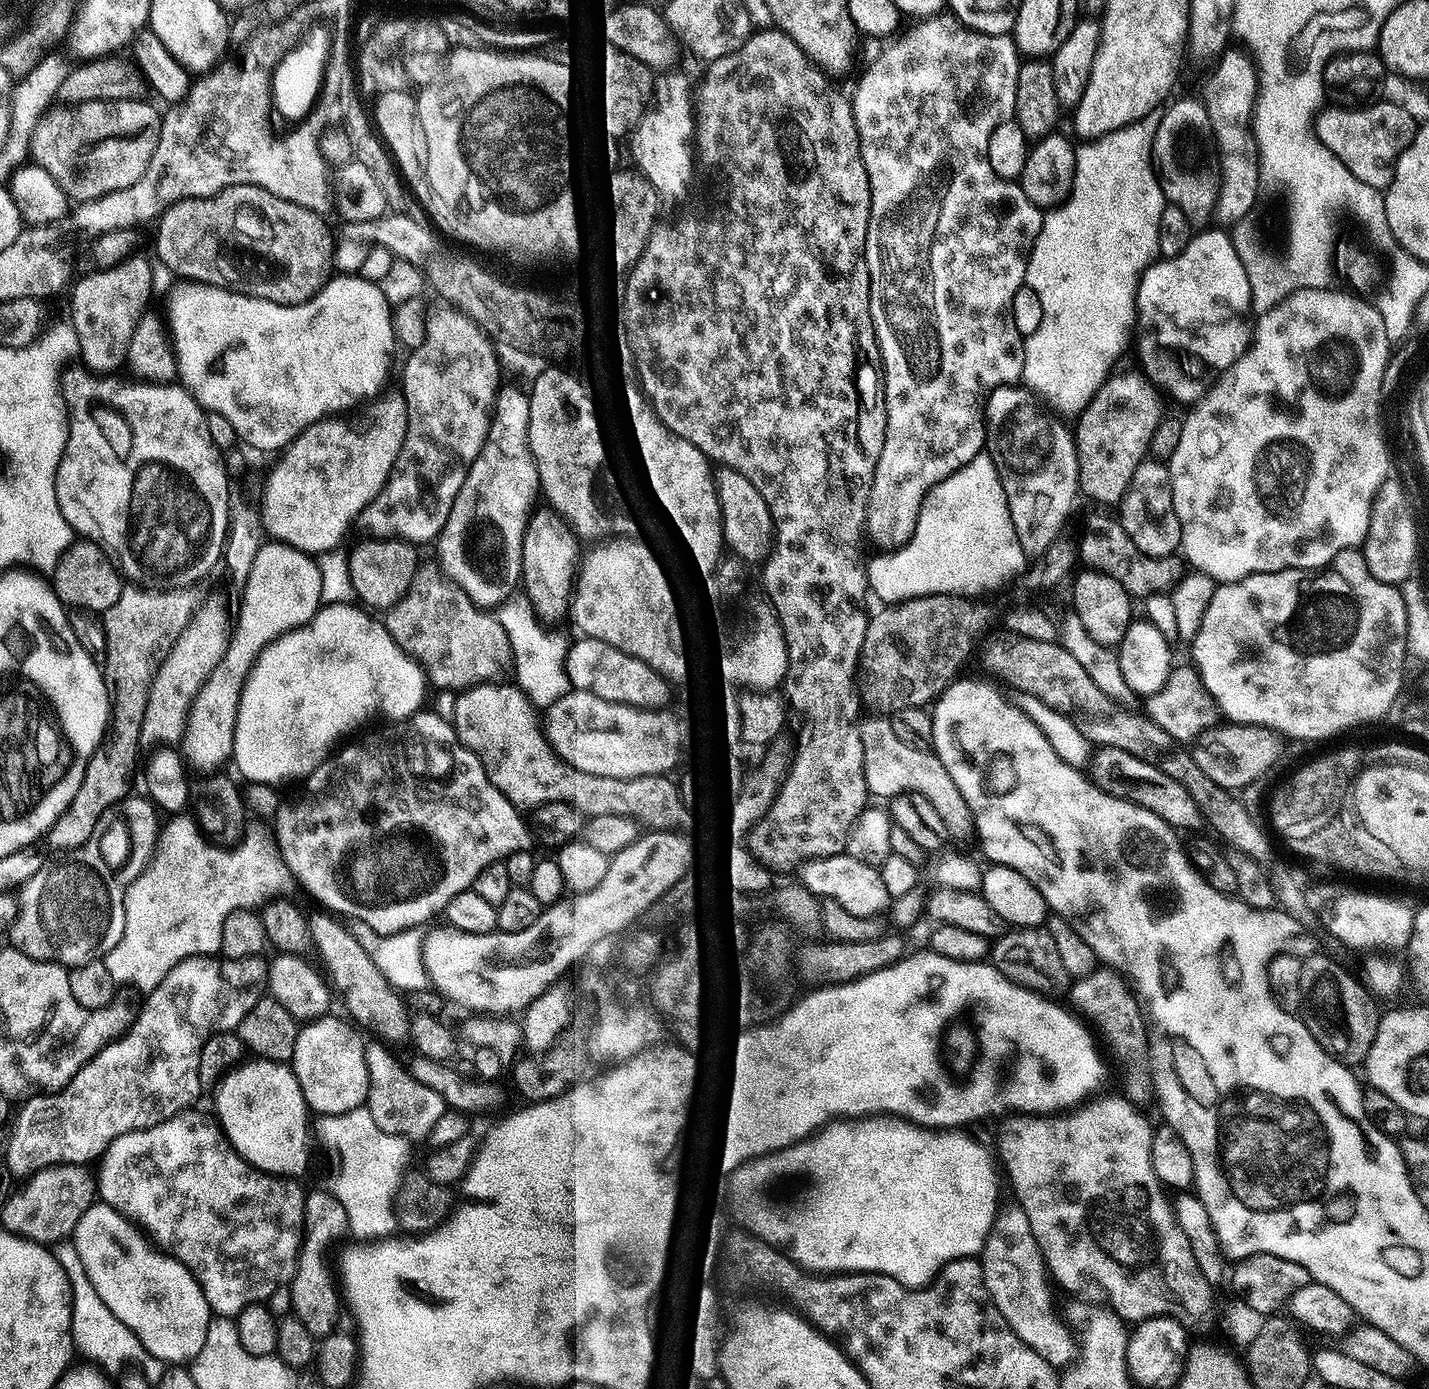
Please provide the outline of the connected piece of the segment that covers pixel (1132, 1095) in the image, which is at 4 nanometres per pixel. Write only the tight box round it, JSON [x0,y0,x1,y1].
[1070,966,1154,1106]

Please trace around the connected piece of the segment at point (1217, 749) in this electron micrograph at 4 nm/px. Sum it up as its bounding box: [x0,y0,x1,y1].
[1191,723,1281,790]

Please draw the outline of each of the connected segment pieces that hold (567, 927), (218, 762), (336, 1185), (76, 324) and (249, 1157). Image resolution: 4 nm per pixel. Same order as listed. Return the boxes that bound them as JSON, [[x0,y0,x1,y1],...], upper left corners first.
[[420,852,652,1014],[178,542,321,774],[316,1106,411,1240],[70,256,152,374],[214,1058,308,1178]]

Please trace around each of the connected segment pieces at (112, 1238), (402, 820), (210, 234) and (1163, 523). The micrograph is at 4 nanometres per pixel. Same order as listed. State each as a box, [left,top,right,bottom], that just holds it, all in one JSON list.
[[70,1202,214,1366],[274,710,534,936],[156,184,336,305],[1118,458,1180,556]]

